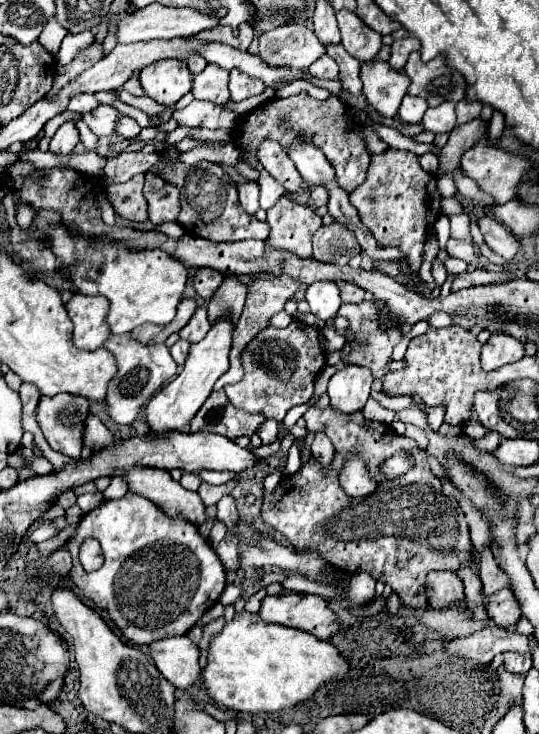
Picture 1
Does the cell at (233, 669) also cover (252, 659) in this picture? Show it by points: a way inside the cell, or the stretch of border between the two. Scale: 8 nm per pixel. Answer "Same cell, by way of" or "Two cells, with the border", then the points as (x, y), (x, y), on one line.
Same cell, by way of (245, 668)

